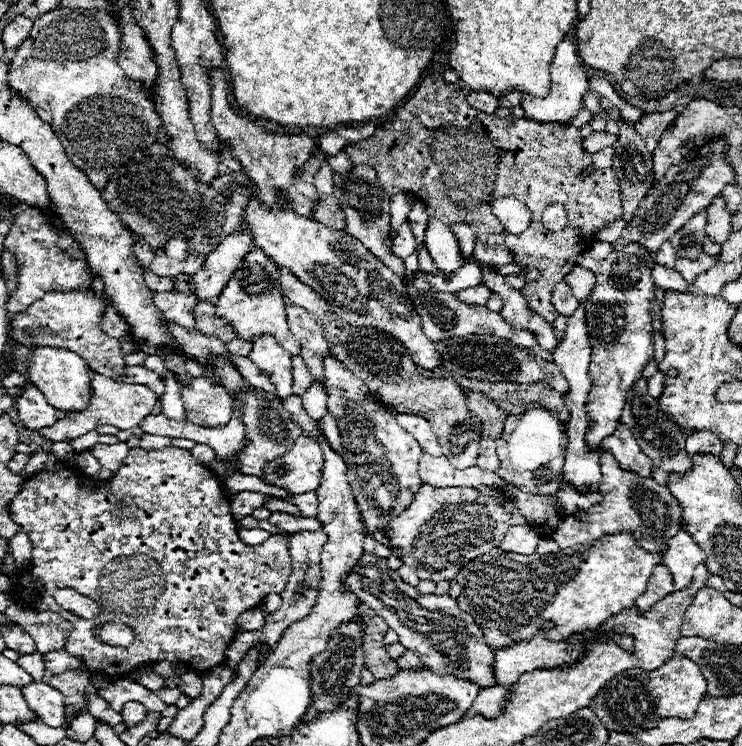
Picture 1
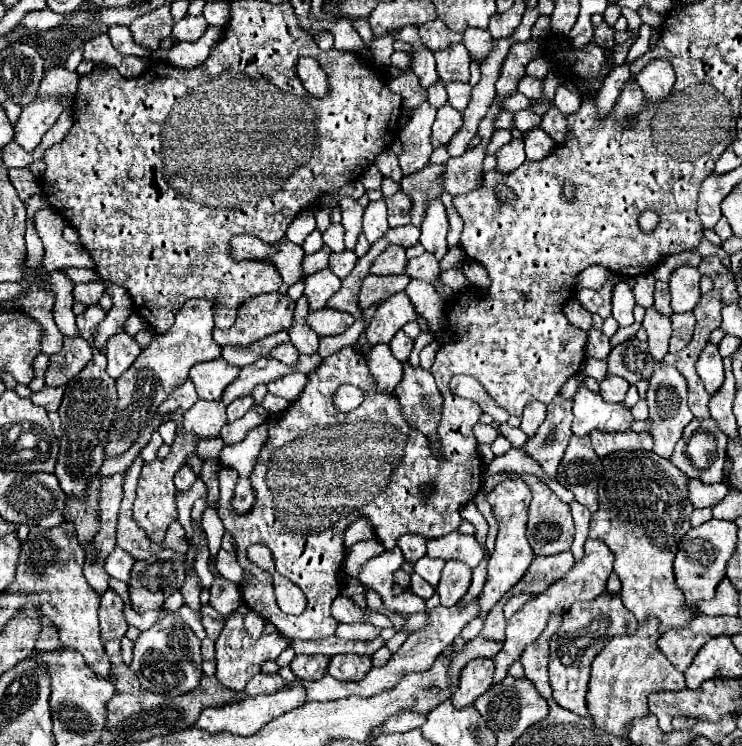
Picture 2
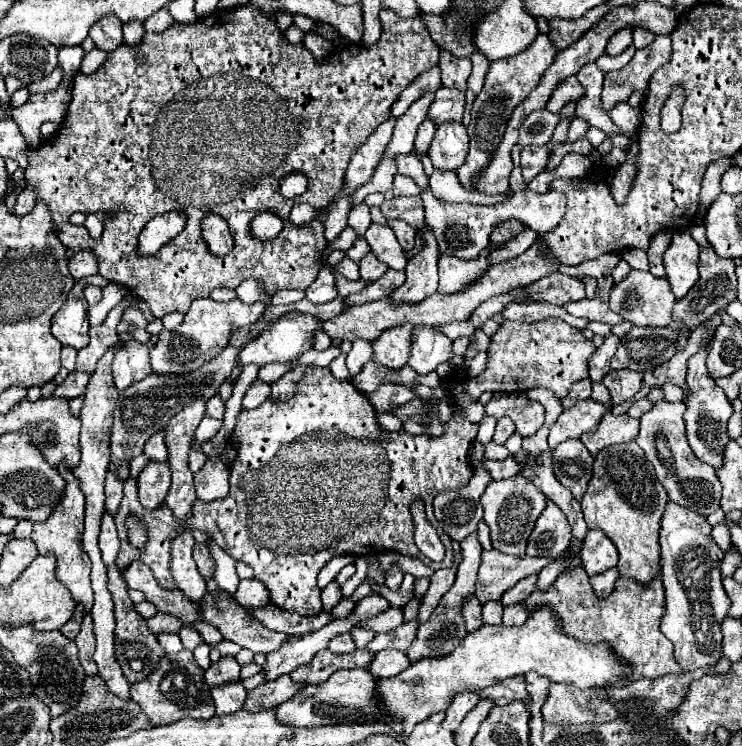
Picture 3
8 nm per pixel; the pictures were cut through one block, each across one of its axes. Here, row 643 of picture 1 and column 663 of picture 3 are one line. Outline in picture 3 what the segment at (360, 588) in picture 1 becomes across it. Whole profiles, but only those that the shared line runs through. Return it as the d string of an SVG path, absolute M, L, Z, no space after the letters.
M654 402L654 406L640 418L640 434L636 442L644 450L646 458L654 464L656 476L668 490L670 500L688 510L700 512L702 516L710 516L720 506L720 480L716 470L696 460L692 448L688 446L684 432L684 408L684 402Z

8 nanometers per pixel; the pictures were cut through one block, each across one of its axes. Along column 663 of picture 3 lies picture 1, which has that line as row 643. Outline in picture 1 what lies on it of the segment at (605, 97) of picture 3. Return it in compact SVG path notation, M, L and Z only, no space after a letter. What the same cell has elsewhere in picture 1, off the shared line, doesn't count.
M12 604L4 614L10 622L18 624L20 628L24 628L24 632L28 632L34 638L36 648L40 652L62 650L72 632L72 622L64 620L60 614L52 610L36 612L36 610Z

